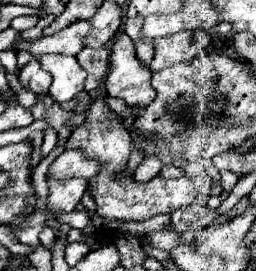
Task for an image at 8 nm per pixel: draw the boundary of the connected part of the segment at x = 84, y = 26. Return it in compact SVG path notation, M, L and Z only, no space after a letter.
M80 20L72 24L70 28L64 28L62 32L56 32L54 36L42 36L40 40L28 44L26 40L18 38L16 50L28 50L32 56L46 54L46 52L58 52L58 54L72 54L76 56L86 44L86 36L92 30L90 20Z

